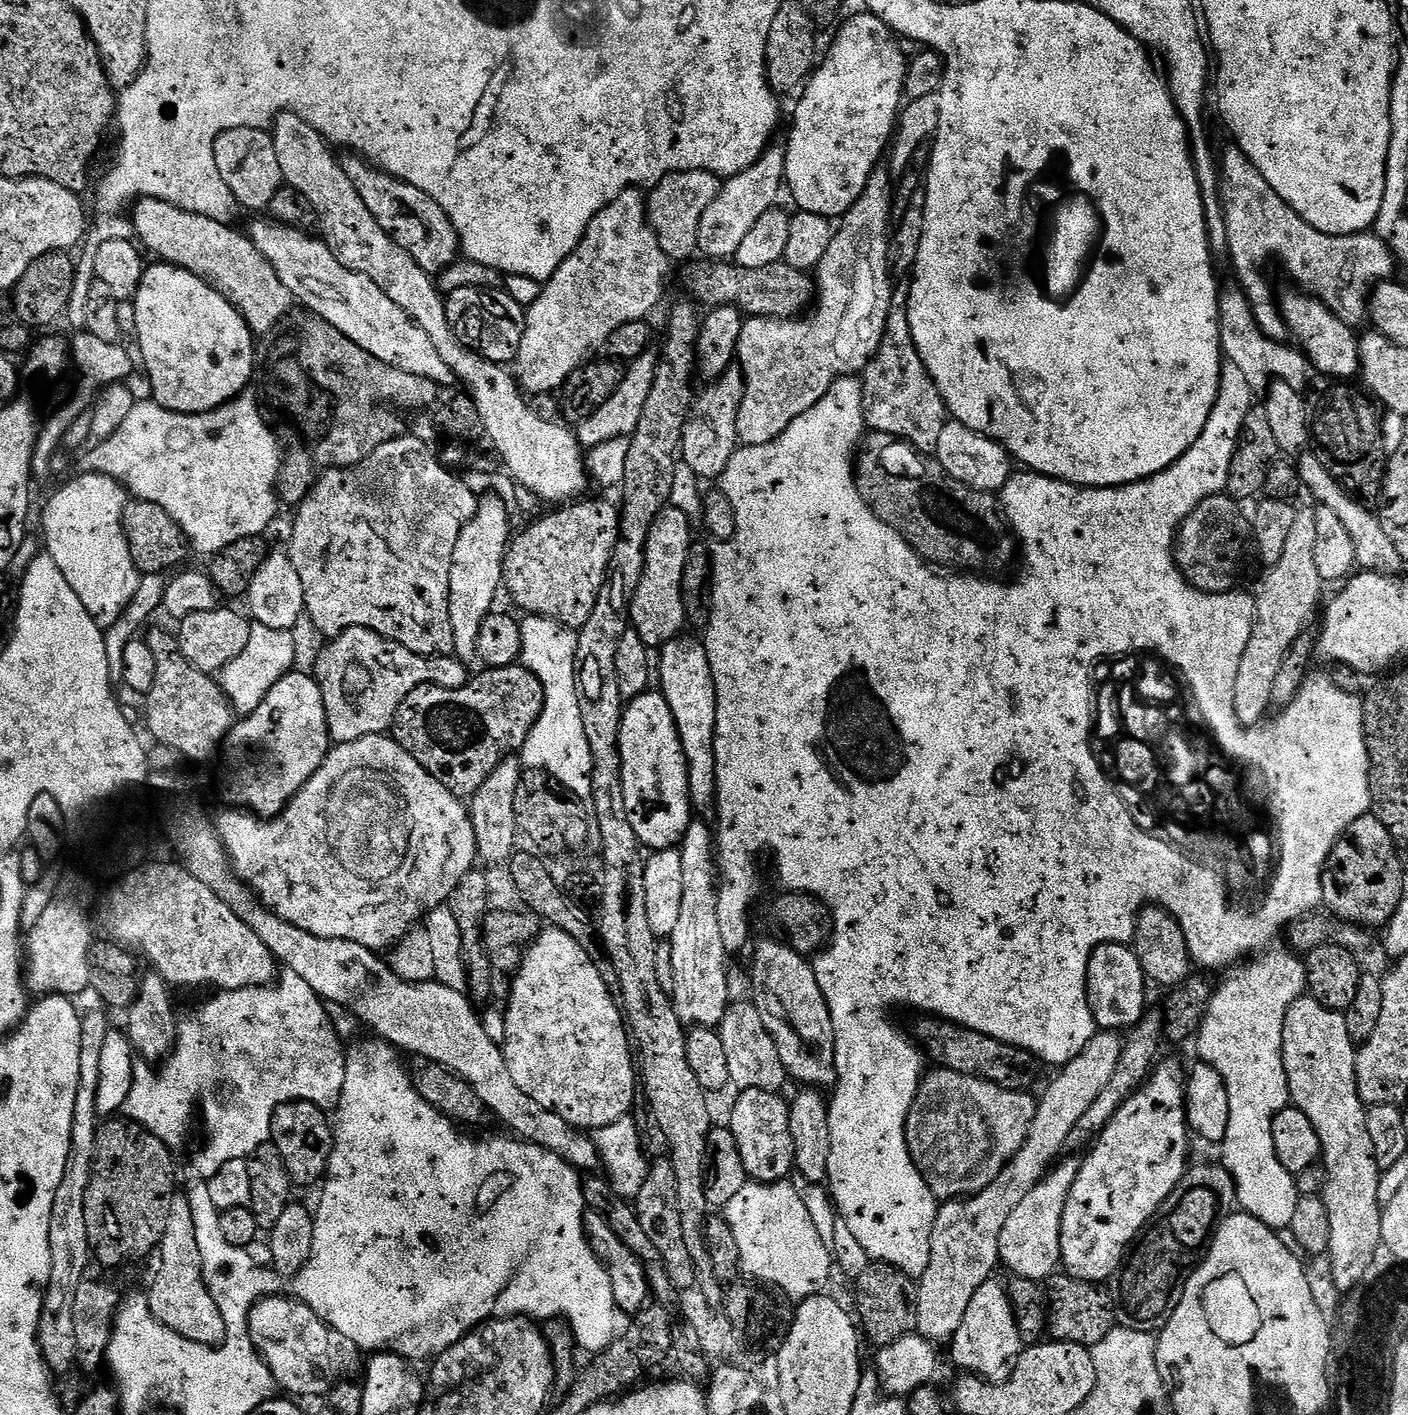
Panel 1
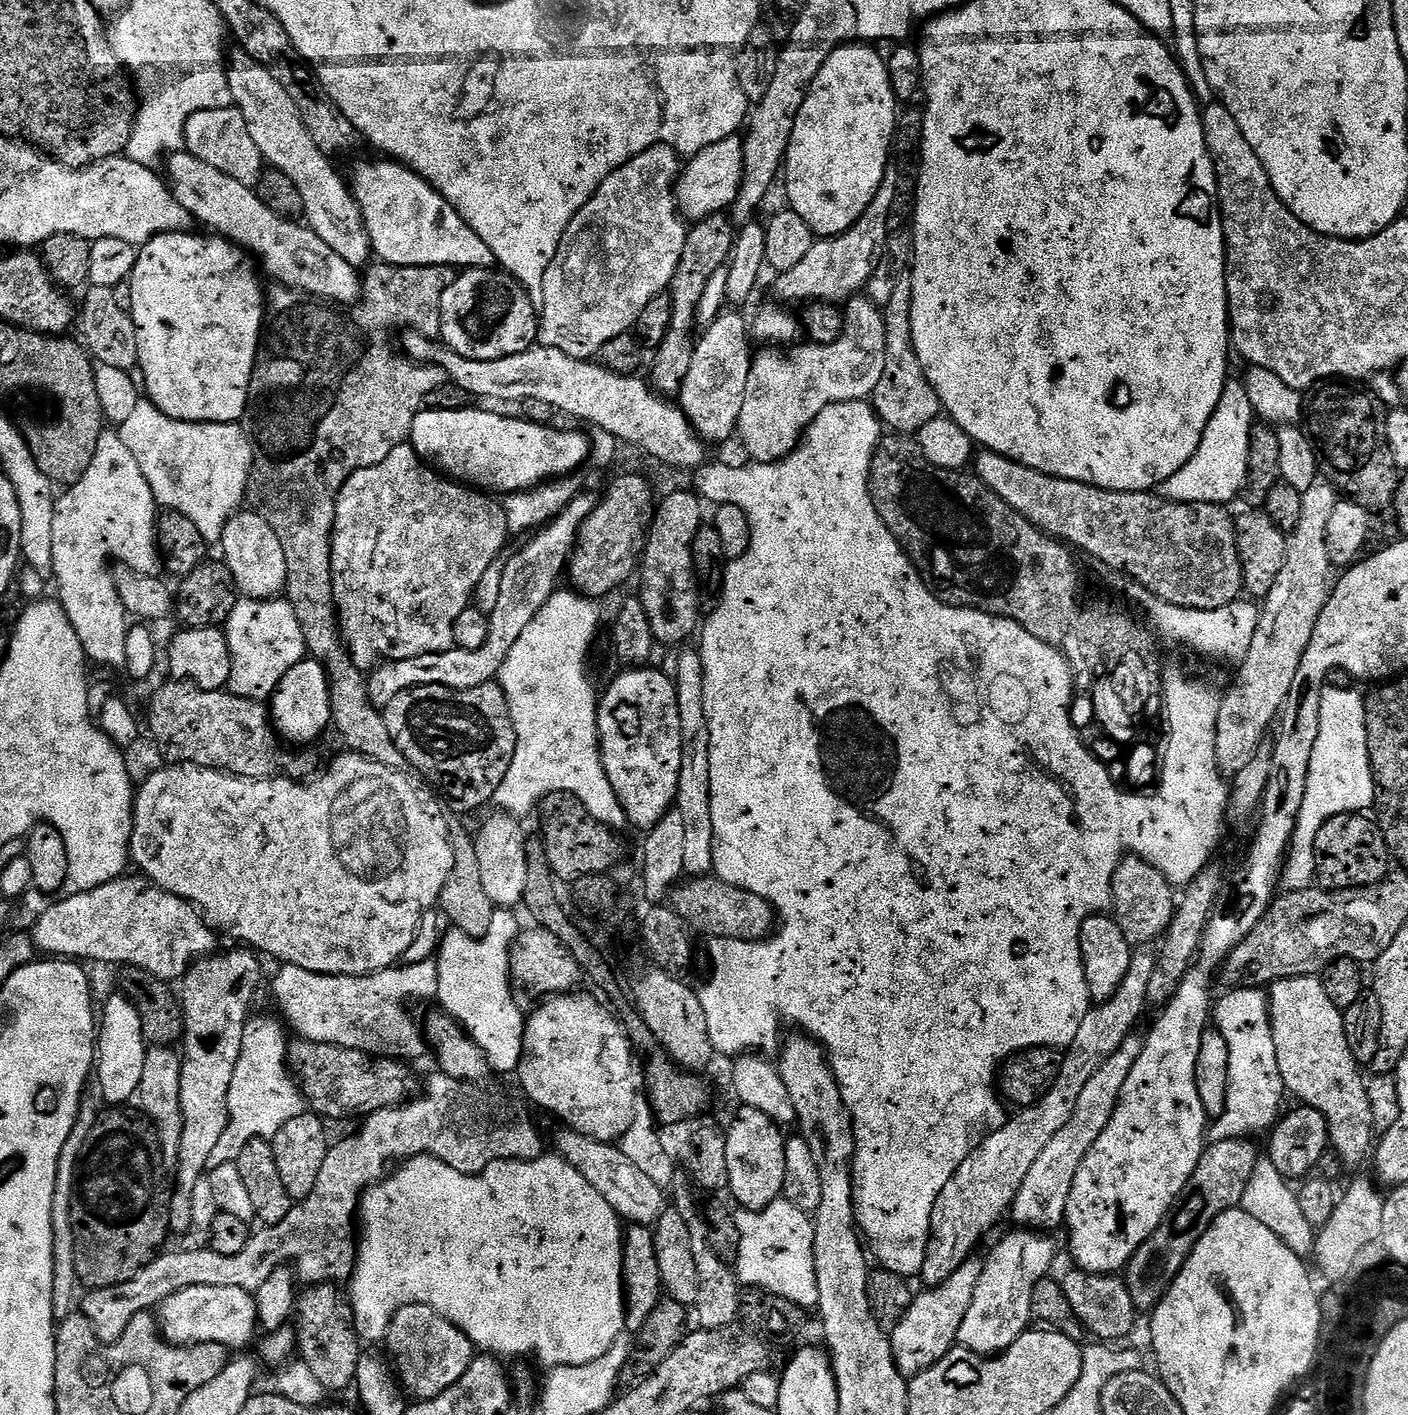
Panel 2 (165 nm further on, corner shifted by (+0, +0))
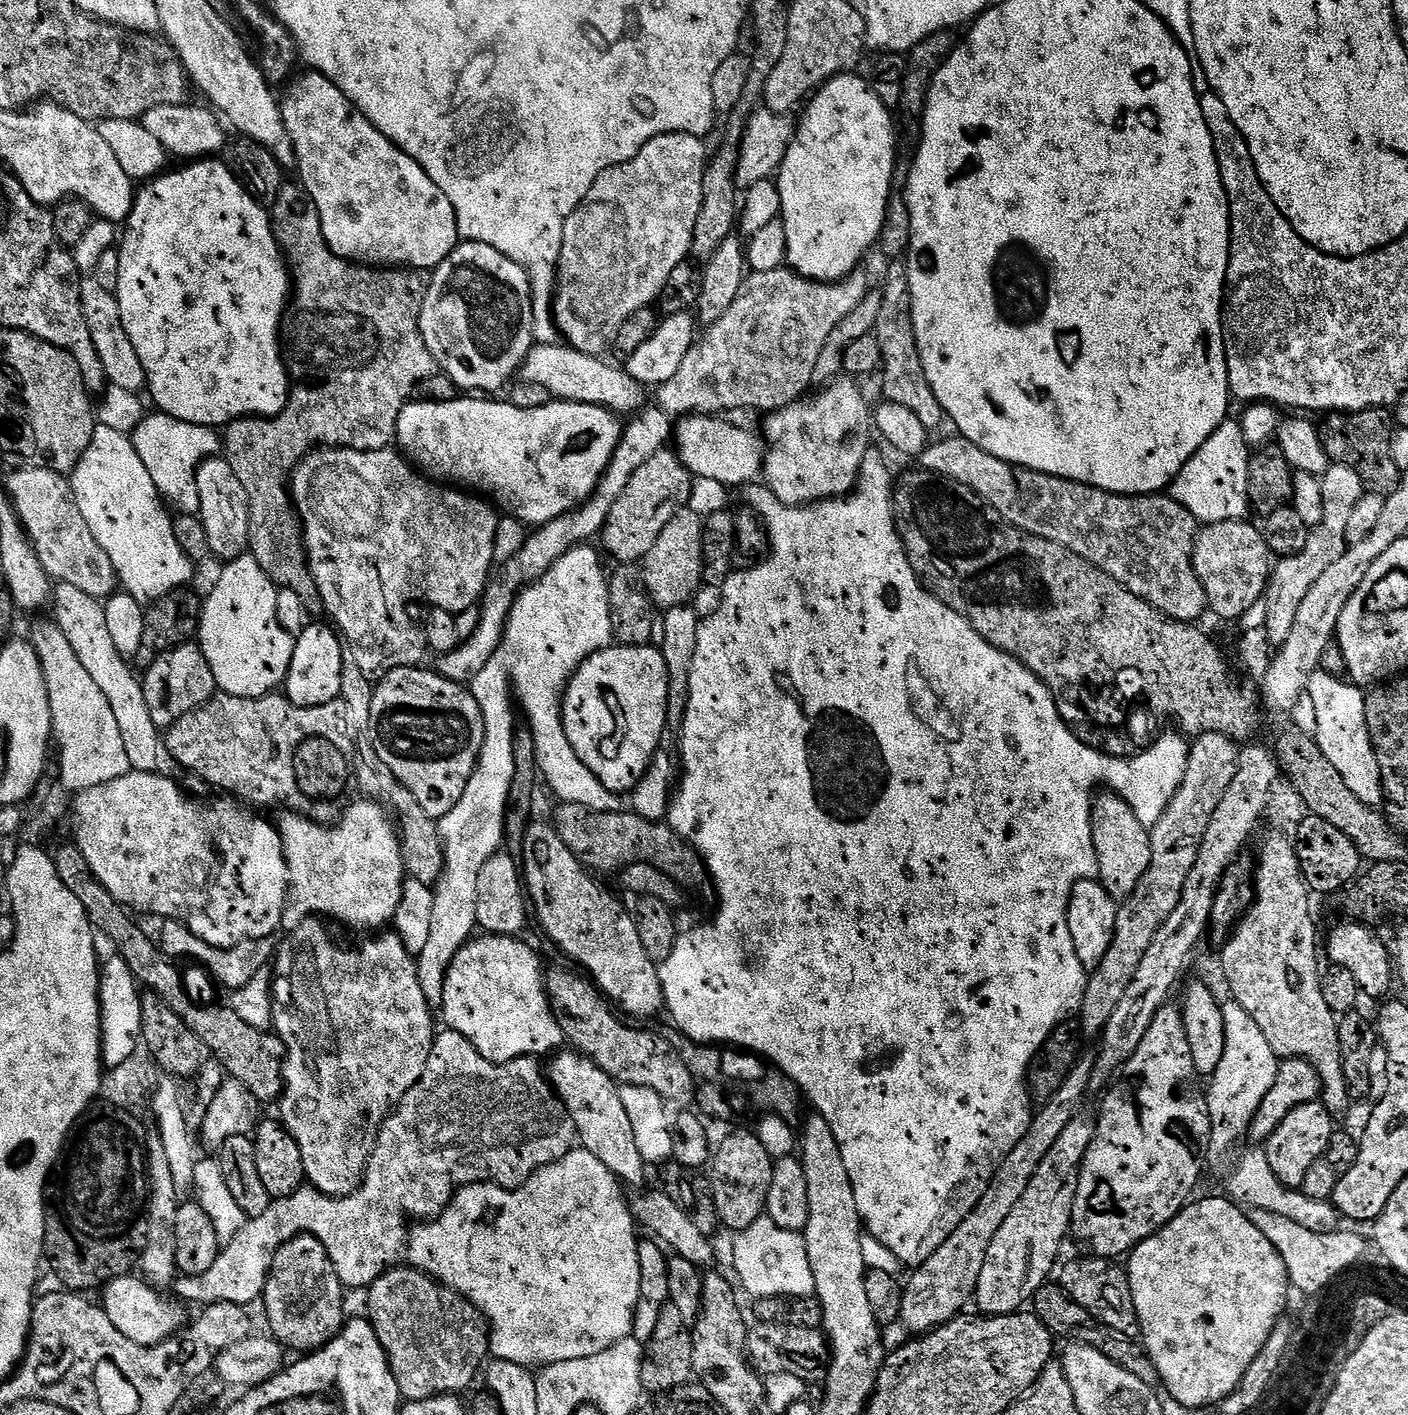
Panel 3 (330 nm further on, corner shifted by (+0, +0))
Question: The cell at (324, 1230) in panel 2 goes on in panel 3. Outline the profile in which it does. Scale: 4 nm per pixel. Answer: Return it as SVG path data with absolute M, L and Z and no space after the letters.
M444 1030L439 1033L436 1037L436 1041L434 1042L434 1046L430 1050L430 1062L426 1062L426 1070L422 1074L422 1078L417 1084L415 1084L412 1089L410 1089L404 1096L402 1102L398 1107L396 1107L396 1111L389 1116L388 1120L384 1123L384 1129L380 1131L380 1143L376 1145L376 1149L374 1150L374 1154L370 1162L368 1163L367 1173L364 1175L364 1181L360 1183L360 1188L358 1190L354 1190L349 1196L327 1196L325 1192L320 1192L319 1189L313 1188L311 1186L301 1186L297 1192L294 1194L290 1194L289 1196L282 1196L276 1199L273 1199L272 1205L265 1210L262 1214L258 1214L257 1216L253 1216L251 1218L245 1219L244 1225L242 1226L242 1230L238 1230L238 1234L236 1237L232 1239L231 1242L225 1243L223 1247L220 1249L220 1256L214 1262L214 1266L212 1269L206 1273L206 1275L199 1277L198 1284L200 1284L200 1296L204 1299L203 1303L205 1305L215 1304L217 1301L222 1304L242 1304L245 1306L252 1306L252 1303L259 1301L264 1294L264 1287L268 1282L268 1276L272 1273L272 1264L276 1261L277 1254L280 1253L280 1248L286 1246L290 1243L294 1238L298 1238L299 1236L316 1236L320 1239L323 1244L326 1246L326 1250L330 1254L330 1258L334 1262L334 1266L336 1267L337 1272L340 1273L340 1281L345 1284L349 1289L352 1288L361 1288L361 1290L367 1290L372 1287L372 1284L377 1280L379 1276L382 1274L386 1274L387 1272L391 1272L393 1268L397 1267L405 1259L407 1250L408 1250L408 1239L410 1237L410 1223L408 1224L408 1219L411 1216L417 1216L415 1219L420 1222L427 1222L437 1216L441 1216L443 1212L445 1212L448 1208L448 1204L451 1203L453 1198L456 1197L457 1192L460 1189L465 1188L466 1186L470 1186L471 1184L487 1184L489 1182L494 1184L500 1184L504 1188L521 1188L529 1178L534 1175L540 1168L545 1168L546 1166L550 1166L554 1162L558 1162L561 1158L565 1156L567 1152L571 1152L573 1148L577 1147L578 1144L578 1133L576 1131L576 1123L574 1122L574 1118L568 1112L568 1107L564 1105L564 1101L560 1099L559 1096L556 1095L555 1088L552 1087L549 1077L546 1075L545 1069L544 1072L540 1069L541 1061L534 1056L523 1056L522 1058L518 1058L517 1060L512 1060L508 1064L495 1064L494 1062L490 1062L486 1058L482 1058L482 1054L480 1051L473 1046L470 1041L467 1040L462 1034L458 1034L457 1032L453 1032L451 1030Z

